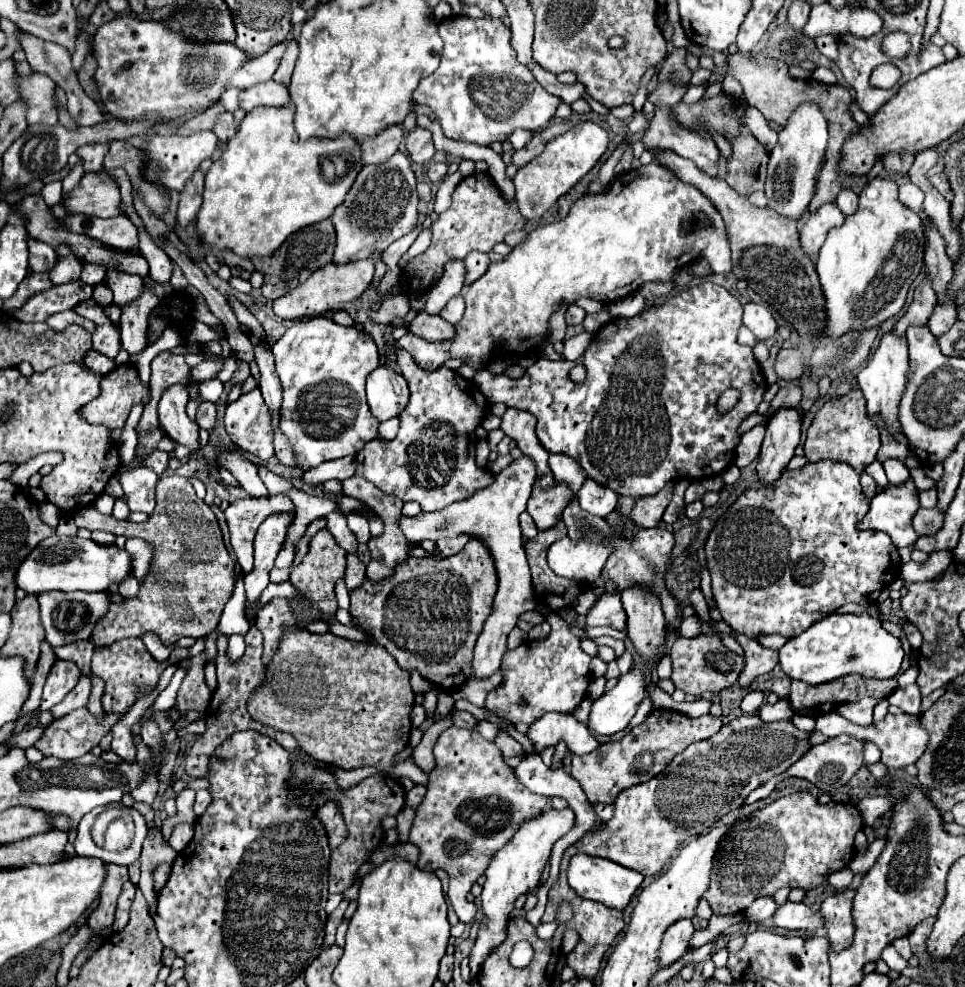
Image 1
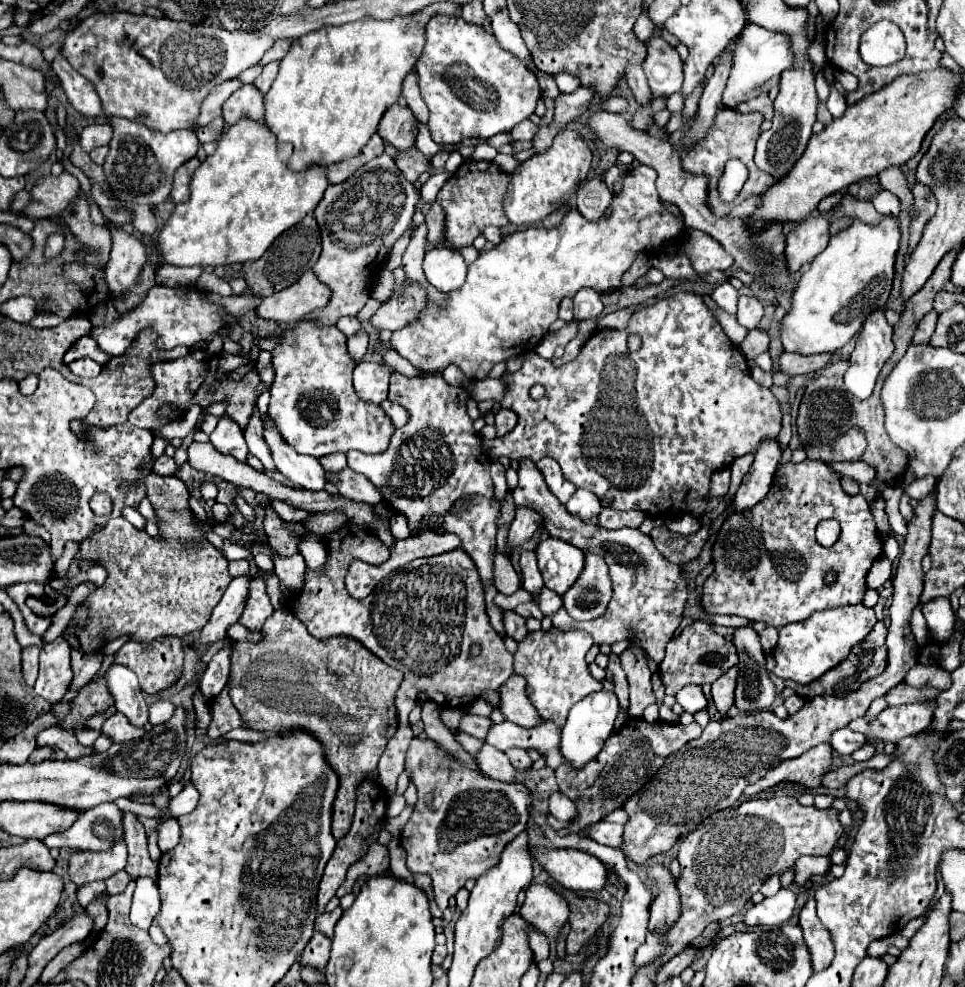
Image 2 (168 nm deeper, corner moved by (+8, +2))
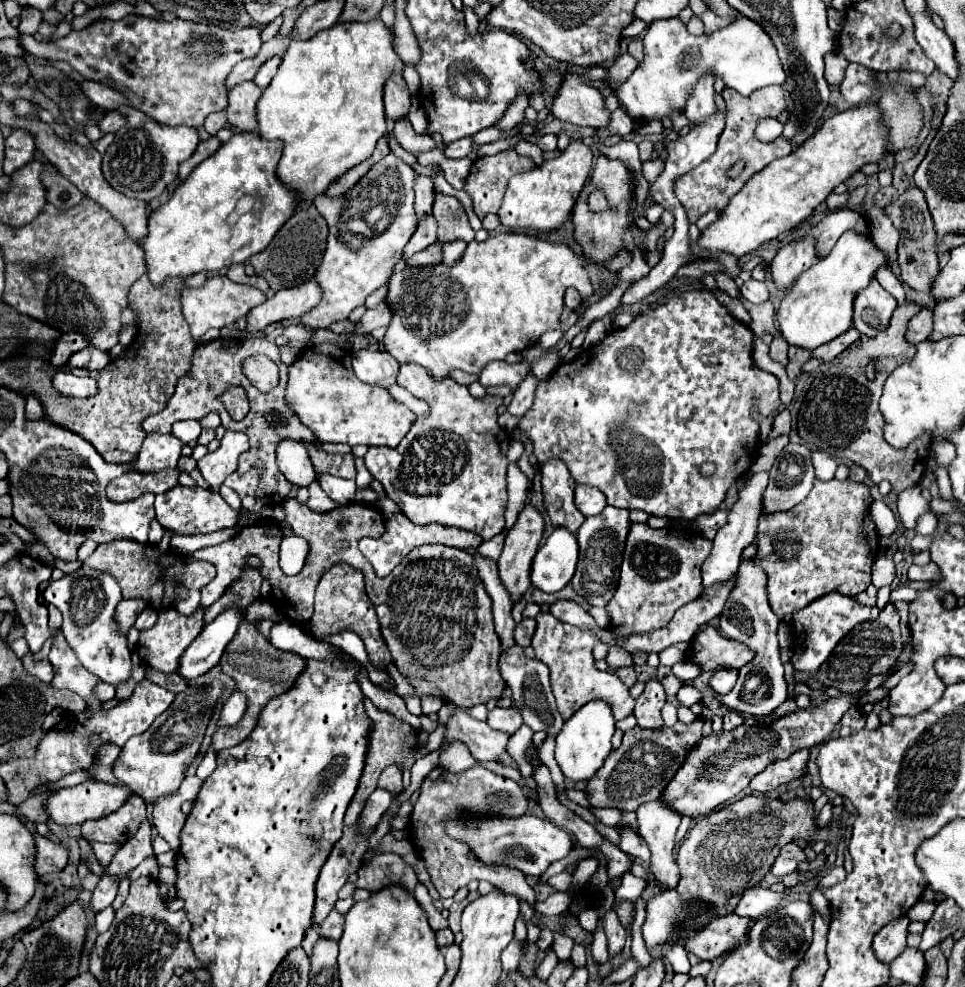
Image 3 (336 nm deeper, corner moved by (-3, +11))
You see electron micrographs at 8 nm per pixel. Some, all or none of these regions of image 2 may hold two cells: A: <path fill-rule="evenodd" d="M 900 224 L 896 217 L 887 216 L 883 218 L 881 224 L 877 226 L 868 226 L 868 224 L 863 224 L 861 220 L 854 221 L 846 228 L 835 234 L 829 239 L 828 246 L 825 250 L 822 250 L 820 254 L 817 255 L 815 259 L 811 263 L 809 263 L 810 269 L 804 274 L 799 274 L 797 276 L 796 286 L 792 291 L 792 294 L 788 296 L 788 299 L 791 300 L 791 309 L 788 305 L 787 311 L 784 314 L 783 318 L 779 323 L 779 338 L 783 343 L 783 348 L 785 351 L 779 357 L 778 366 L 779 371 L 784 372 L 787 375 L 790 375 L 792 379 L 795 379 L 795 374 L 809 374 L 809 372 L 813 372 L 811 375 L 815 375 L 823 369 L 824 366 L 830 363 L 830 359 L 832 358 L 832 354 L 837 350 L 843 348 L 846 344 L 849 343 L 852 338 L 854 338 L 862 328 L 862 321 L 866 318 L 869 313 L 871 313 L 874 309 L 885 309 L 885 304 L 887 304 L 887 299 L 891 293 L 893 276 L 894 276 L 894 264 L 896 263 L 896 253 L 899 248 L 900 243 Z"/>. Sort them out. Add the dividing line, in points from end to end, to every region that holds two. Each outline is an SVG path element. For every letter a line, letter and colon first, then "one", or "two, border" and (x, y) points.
A: two, border (783, 351), (798, 354), (825, 351), (832, 353)

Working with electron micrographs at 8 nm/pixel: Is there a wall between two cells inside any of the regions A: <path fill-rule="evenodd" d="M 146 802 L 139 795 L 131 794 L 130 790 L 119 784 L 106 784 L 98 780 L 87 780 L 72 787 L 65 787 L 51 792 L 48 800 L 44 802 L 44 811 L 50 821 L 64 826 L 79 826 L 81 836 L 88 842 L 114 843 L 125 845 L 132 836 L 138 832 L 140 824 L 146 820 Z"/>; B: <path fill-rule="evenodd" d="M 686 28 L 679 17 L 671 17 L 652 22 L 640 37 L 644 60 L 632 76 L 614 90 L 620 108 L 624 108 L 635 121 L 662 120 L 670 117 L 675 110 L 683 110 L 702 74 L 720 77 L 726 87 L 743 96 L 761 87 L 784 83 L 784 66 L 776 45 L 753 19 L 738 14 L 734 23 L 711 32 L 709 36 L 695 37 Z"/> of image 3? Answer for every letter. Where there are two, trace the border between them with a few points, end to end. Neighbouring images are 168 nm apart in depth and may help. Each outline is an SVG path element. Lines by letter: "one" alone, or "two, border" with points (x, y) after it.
A: two, border (131, 794), (113, 811), (99, 818), (86, 820), (79, 826)
B: one

